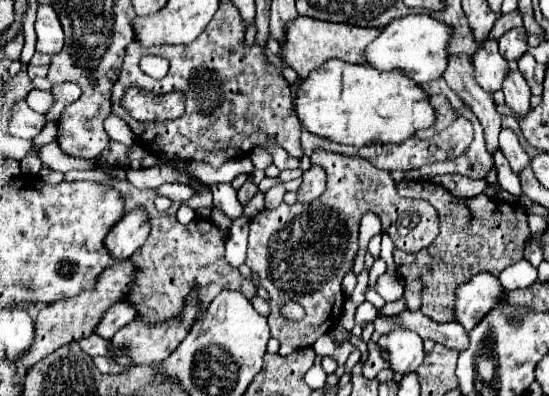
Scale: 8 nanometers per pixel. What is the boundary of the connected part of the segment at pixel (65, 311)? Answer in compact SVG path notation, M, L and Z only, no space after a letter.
M125 260L125 262L115 262L111 268L107 266L101 272L101 278L97 278L97 284L93 286L93 290L83 290L81 294L73 296L73 298L65 298L61 302L53 302L49 306L43 306L39 310L39 316L35 320L35 340L33 346L29 346L29 354L25 354L25 358L21 358L21 366L25 370L29 370L31 366L35 366L39 360L43 360L45 356L49 356L53 350L61 348L63 344L75 342L85 338L85 334L91 334L93 328L97 326L101 314L111 308L115 302L119 302L131 288L133 284L133 262Z

